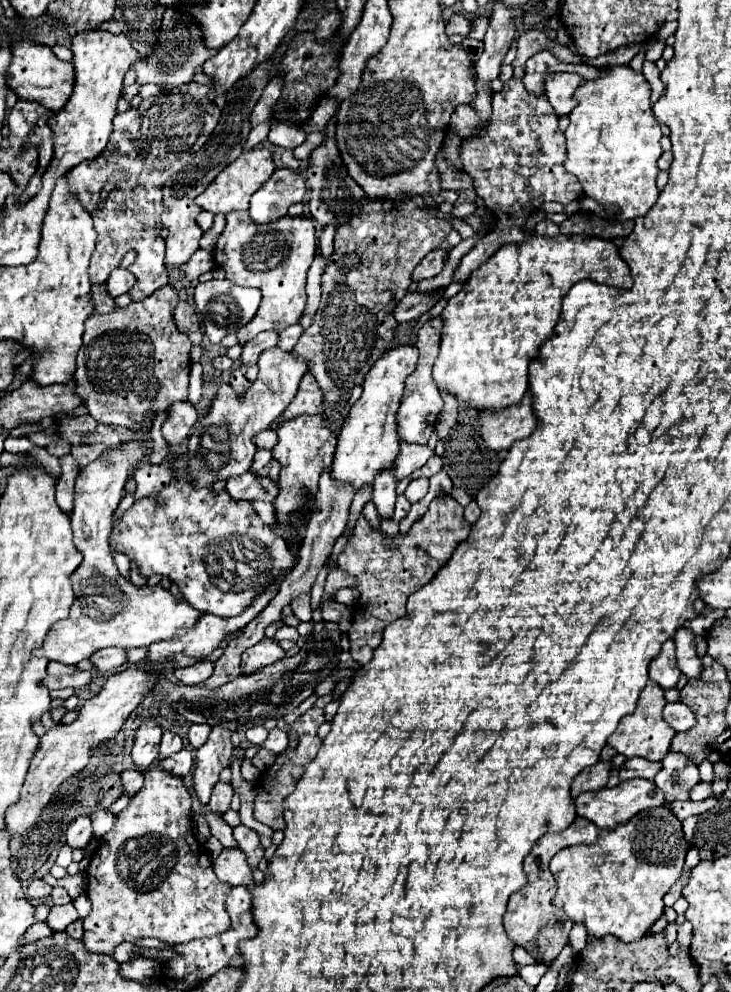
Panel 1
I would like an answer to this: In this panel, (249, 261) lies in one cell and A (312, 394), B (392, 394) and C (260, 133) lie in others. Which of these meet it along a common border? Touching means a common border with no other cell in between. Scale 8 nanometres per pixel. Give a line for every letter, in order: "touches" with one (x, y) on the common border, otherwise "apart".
A: apart
B: apart
C: apart

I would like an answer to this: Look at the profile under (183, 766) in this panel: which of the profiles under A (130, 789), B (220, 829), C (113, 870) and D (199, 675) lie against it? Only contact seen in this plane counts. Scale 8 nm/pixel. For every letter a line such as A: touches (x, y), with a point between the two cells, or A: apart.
A: apart
B: apart
C: touches (169, 772)
D: apart

